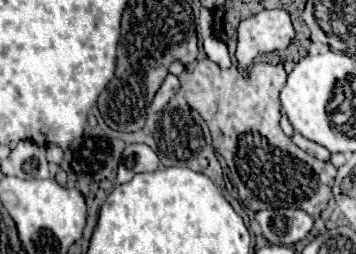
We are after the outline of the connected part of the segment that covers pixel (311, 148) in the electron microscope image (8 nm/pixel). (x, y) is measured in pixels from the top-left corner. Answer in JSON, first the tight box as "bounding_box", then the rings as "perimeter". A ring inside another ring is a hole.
{"bounding_box":[294,132,330,160],"perimeter":[[[298,132],[294,134],[294,144],[296,146],[300,146],[304,152],[308,152],[308,154],[312,154],[312,156],[316,156],[316,158],[320,158],[320,160],[330,160],[330,152],[324,148],[324,146],[320,146],[320,144],[316,144],[316,142],[312,142],[312,140],[306,140],[304,136],[300,136]]]}

